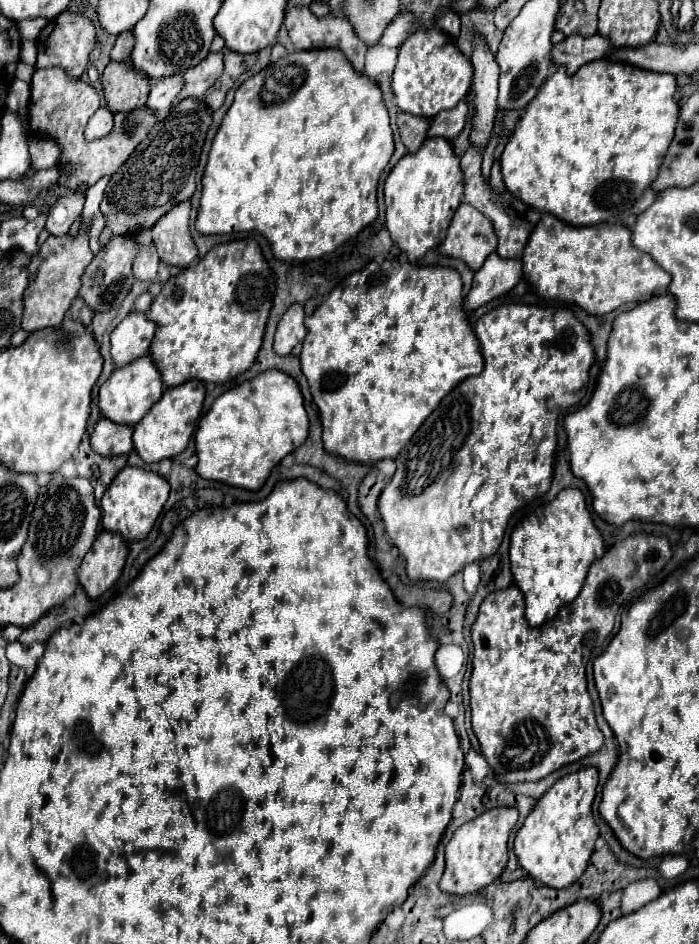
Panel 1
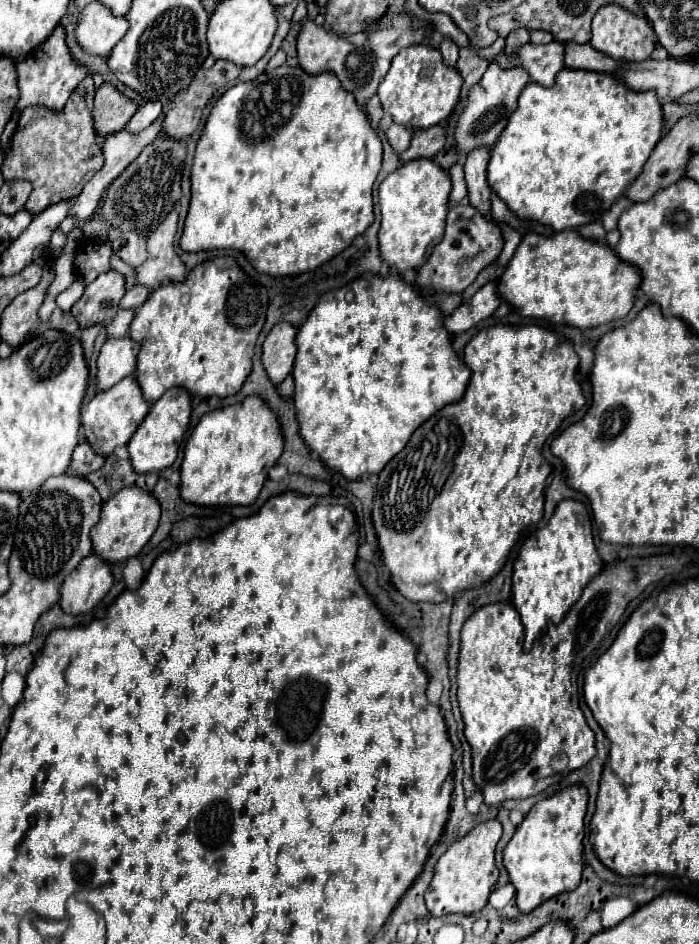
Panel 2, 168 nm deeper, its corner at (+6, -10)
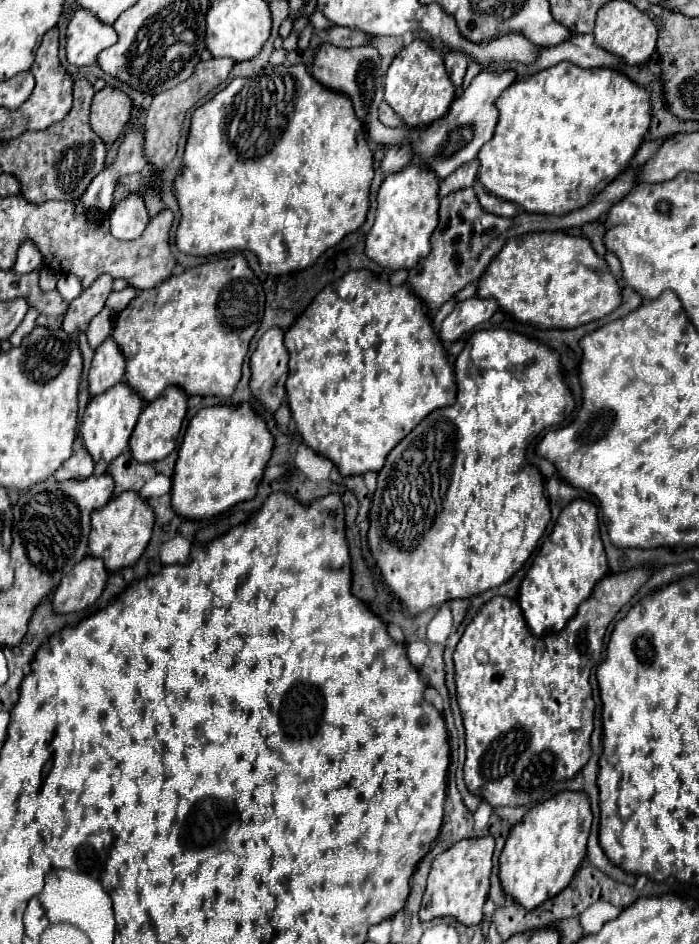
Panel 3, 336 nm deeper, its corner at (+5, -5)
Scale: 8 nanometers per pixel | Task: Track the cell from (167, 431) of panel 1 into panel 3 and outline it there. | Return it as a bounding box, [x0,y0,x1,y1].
[129,386,187,462]

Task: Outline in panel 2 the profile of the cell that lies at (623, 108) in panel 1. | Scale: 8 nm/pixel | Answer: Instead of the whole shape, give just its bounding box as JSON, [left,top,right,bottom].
[488,69,662,231]

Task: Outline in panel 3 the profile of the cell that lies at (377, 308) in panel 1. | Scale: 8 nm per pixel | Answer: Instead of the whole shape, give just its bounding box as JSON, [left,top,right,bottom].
[285,270,457,476]

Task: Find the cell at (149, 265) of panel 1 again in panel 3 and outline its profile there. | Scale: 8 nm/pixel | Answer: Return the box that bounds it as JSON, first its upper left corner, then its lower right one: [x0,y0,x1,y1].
[109,192,149,240]

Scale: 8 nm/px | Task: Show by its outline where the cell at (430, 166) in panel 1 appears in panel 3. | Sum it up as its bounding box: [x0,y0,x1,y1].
[365,164,439,270]

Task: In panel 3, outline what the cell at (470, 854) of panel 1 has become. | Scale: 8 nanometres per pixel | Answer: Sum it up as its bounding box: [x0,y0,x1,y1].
[419,836,495,924]

